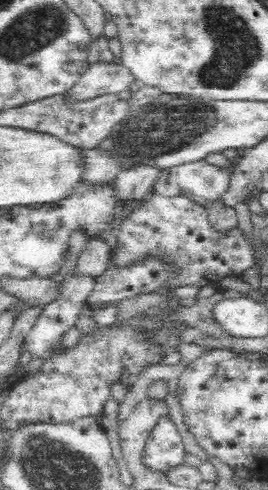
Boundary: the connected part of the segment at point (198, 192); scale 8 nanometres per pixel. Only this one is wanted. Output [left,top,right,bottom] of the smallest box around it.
[154,160,229,205]

